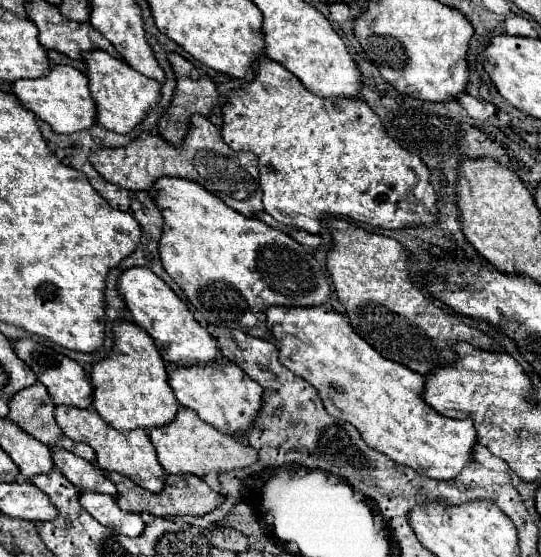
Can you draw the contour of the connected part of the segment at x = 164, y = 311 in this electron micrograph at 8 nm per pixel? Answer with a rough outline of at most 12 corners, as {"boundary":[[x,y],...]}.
{"boundary":[[150,268],[116,288],[164,362],[218,360],[218,342]]}

